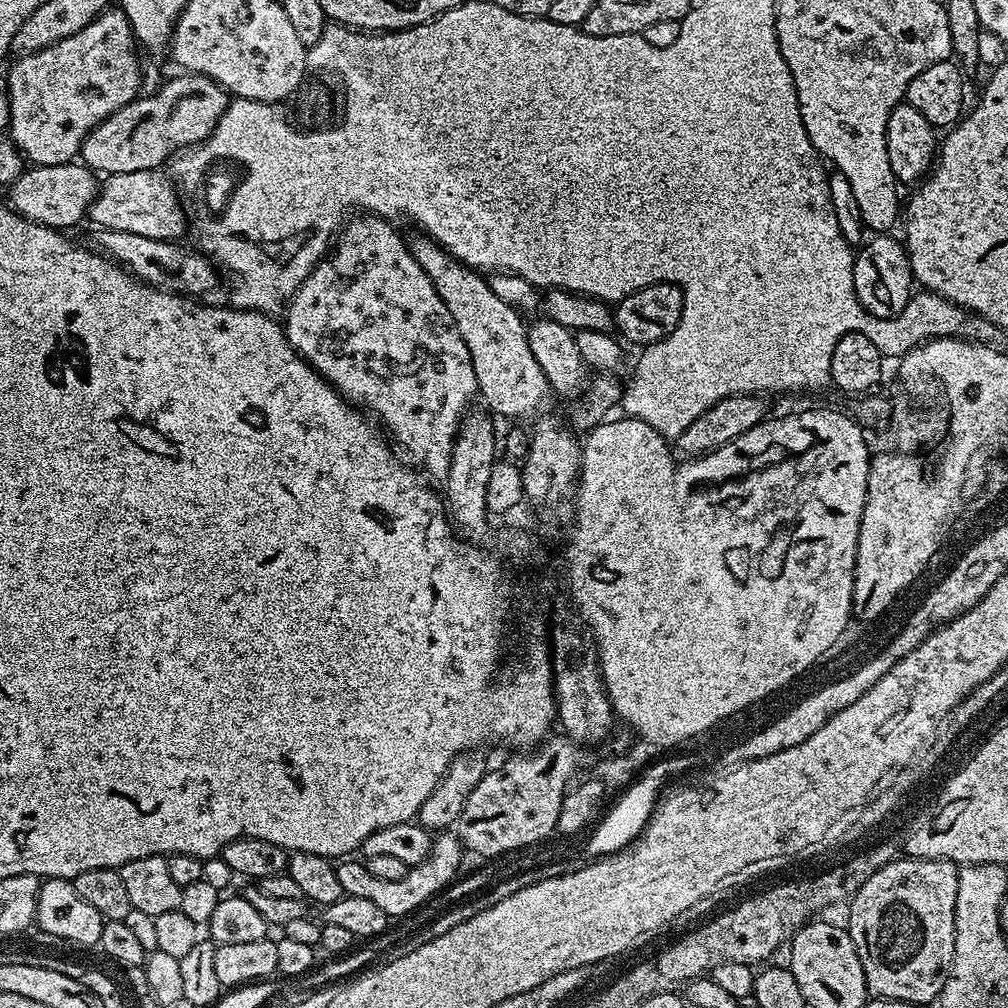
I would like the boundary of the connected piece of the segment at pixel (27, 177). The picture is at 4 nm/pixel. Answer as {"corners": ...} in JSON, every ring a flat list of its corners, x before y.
{"corners":[[69,162,58,166,42,166,38,164,29,167,10,185,7,189,8,197,6,197,6,200,13,210,28,220,45,224,48,228,69,230,68,228,74,227,80,219,83,221,87,217,88,208,94,202,97,191,97,173,84,165,83,162]]}

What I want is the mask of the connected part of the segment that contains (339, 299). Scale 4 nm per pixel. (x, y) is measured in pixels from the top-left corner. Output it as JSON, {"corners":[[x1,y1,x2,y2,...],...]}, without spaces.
{"corners":[[364,214,359,218,361,220,349,219,341,227,334,241,334,250,329,251,324,259,317,262,316,269,304,279,302,286,298,286,298,290,292,295,292,299,288,301,286,305,288,317,282,320,284,335,287,336,288,344,292,347,293,352,297,352,349,404,363,410,365,413,371,414,373,417,375,417,374,415,380,416,381,421,379,420,379,423,382,425,383,431,387,433,391,443,397,449,400,447,408,455,409,462,407,461,407,463,409,465,417,464,417,466,412,466,417,469,425,468,438,482,444,482,450,470,452,447,455,446,461,421,470,408,468,403,474,398,477,399,478,396,470,350,466,350,466,342,462,342,462,338,454,326,454,318,450,318,450,310,446,310,442,298,438,298,438,290,434,290,434,282,430,282,430,278,426,278,426,270,422,270,422,266,418,266,418,262,414,262,412,249,406,243,406,240,403,240,392,229,395,227,389,221,379,216]]}

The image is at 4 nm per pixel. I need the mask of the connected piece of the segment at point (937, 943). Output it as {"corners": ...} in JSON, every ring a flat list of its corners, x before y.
{"corners":[[897,858,882,870,870,874,866,882,851,897,846,927,858,950,866,986,873,997,901,1000,914,1006,928,1004,939,997,954,958,954,906,958,890,957,865,951,860,913,860]]}

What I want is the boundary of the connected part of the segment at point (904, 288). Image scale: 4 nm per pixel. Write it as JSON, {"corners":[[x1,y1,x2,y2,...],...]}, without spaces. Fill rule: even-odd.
{"corners":[[872,234,859,245,852,262,854,290,865,312,878,318,893,320,903,312,909,298,914,295,912,267,908,252,899,239,892,234]]}

